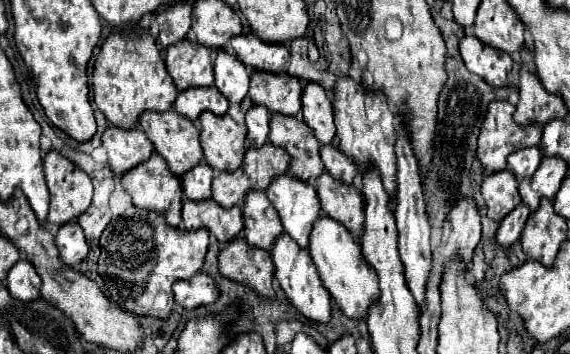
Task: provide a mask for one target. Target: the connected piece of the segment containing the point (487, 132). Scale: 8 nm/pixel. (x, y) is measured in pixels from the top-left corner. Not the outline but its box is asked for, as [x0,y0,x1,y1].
[478,101,540,173]

